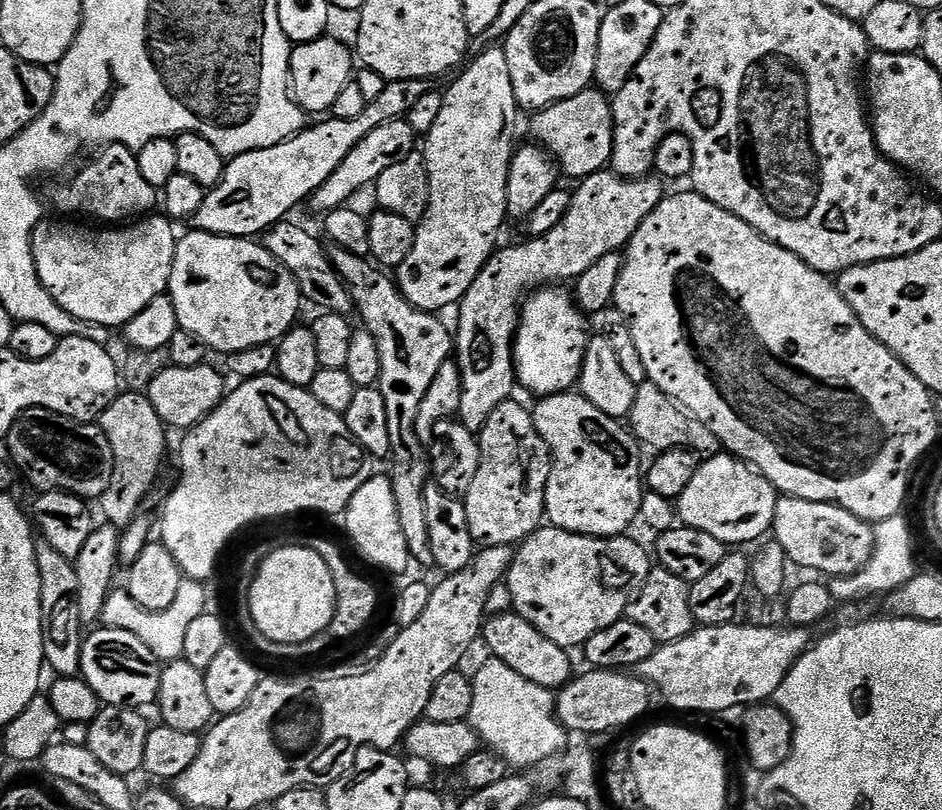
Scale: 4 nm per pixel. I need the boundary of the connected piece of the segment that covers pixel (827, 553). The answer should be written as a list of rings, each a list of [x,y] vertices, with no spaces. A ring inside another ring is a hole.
[[[781,495],[776,501],[772,523],[775,543],[782,546],[789,561],[800,568],[821,572],[824,578],[852,576],[870,562],[875,546],[873,525],[850,514],[836,504],[799,500],[796,496]]]

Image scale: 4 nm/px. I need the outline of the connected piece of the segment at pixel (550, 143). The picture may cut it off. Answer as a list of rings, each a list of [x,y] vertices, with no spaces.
[[[589,86],[562,102],[541,108],[532,120],[531,139],[550,150],[559,171],[568,176],[583,178],[609,167],[612,158],[612,102],[605,93]]]

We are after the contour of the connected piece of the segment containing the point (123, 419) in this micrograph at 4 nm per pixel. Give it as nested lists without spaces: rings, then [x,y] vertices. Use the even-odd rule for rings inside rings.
[[[121,391],[99,418],[99,426],[110,442],[116,471],[110,478],[110,486],[98,498],[109,525],[123,530],[129,522],[141,515],[144,499],[152,492],[160,471],[164,468],[164,451],[168,448],[166,426],[158,418],[154,406],[142,392]]]

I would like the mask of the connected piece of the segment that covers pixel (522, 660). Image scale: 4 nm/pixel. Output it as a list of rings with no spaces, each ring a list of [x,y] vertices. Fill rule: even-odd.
[[[514,610],[500,616],[488,616],[482,629],[482,644],[489,648],[491,659],[506,662],[510,670],[522,674],[530,682],[543,688],[559,690],[572,679],[574,669],[569,649],[558,646],[546,638],[533,624],[526,622]]]

